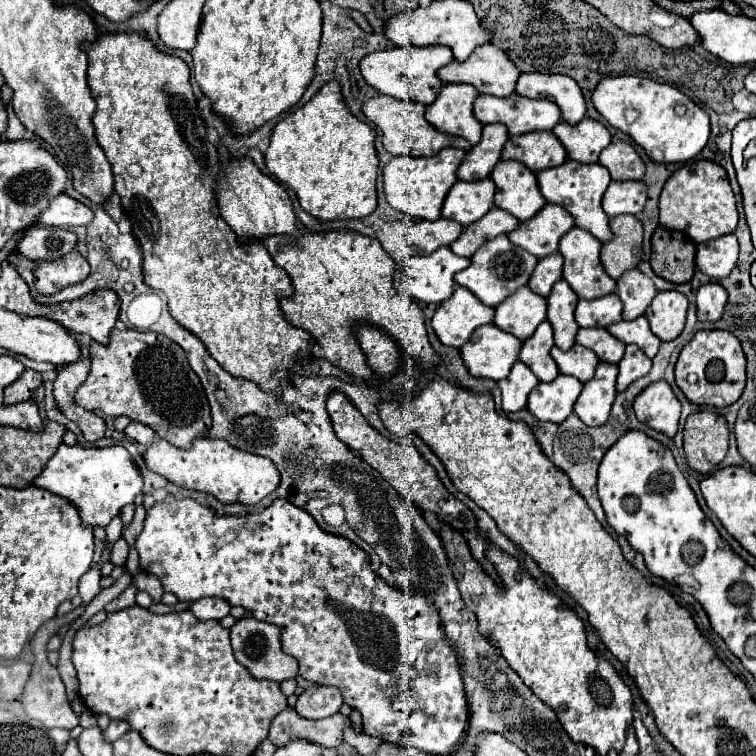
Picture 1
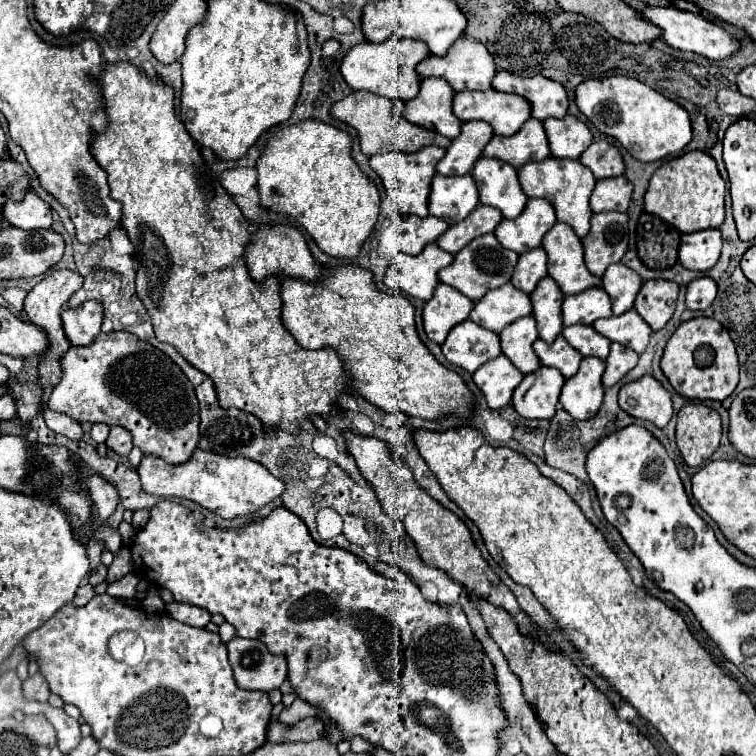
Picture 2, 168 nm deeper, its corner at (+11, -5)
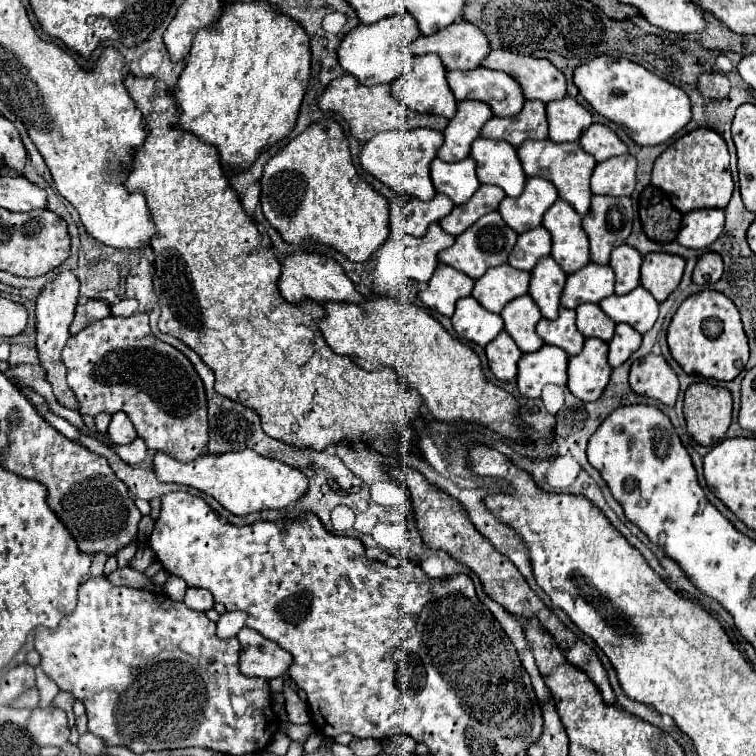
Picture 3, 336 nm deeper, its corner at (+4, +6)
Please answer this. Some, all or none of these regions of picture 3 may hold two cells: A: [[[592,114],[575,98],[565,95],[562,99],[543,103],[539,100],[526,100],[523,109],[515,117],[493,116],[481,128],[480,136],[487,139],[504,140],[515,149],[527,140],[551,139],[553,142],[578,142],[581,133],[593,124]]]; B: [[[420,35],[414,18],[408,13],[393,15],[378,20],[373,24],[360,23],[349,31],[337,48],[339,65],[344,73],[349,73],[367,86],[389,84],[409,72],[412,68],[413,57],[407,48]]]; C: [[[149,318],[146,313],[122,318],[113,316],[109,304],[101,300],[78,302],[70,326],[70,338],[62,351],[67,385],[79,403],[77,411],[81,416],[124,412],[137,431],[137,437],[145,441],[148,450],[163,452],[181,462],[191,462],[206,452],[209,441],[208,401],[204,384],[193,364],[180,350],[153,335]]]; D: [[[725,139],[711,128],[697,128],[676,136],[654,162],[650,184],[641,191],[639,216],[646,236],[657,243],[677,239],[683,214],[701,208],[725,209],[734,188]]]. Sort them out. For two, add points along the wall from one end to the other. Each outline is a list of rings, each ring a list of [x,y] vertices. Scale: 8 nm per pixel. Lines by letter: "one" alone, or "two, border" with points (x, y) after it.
A: two, border (546, 103), (545, 114), (548, 138)
B: one
C: two, border (111, 315), (109, 314), (94, 321), (70, 335)
D: two, border (650, 182), (652, 185), (661, 188), (682, 214)

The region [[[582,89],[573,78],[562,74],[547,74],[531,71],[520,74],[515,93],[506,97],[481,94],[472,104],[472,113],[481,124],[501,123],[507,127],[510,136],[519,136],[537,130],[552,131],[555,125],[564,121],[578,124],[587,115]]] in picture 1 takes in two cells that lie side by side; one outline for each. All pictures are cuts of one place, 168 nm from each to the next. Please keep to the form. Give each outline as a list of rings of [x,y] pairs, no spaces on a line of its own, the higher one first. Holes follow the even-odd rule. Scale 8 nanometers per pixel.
[[[531,71],[520,74],[515,93],[527,98],[545,98],[559,107],[562,121],[578,124],[587,115],[584,94],[573,78],[562,74]]]
[[[517,93],[506,97],[481,94],[472,104],[472,113],[481,124],[501,123],[507,127],[510,136],[519,136],[537,130],[552,131],[555,125],[562,121],[559,107],[545,98],[527,98]]]

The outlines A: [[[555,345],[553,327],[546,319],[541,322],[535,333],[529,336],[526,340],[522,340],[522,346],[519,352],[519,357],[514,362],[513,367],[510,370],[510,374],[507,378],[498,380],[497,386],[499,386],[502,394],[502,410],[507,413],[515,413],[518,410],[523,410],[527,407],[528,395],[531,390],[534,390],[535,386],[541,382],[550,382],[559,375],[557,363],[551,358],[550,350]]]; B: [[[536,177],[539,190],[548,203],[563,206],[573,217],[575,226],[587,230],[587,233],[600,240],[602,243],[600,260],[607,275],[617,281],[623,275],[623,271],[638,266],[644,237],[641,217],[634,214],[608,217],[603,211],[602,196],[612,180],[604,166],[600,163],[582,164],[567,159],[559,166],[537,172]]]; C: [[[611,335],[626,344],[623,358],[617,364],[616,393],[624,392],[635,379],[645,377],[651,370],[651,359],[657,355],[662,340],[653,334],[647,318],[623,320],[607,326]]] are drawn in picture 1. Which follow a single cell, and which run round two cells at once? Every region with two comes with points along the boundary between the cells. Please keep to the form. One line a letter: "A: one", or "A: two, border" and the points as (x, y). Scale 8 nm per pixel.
A: two, border (517, 359), (520, 359), (540, 380)
B: two, border (610, 217), (608, 225), (611, 236), (601, 242)
C: two, border (626, 344), (634, 343), (651, 358)

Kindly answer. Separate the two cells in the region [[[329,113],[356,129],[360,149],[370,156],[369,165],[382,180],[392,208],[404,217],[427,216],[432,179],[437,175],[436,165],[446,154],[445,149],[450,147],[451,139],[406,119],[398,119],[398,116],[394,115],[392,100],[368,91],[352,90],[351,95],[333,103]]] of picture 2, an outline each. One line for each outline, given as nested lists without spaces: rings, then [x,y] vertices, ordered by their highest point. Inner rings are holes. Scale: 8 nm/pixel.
[[[352,90],[351,95],[347,95],[344,99],[333,103],[329,113],[339,121],[356,129],[360,139],[360,149],[369,156],[390,151],[417,153],[423,147],[429,147],[430,145],[437,145],[445,150],[451,144],[451,139],[443,137],[436,131],[424,129],[424,127],[410,123],[406,119],[398,119],[398,116],[394,115],[392,100],[368,91]]]
[[[437,145],[423,147],[417,153],[401,153],[401,151],[390,151],[370,156],[369,165],[379,175],[387,192],[390,205],[401,215],[420,216],[423,218],[429,214],[428,199],[432,179],[437,175],[436,165],[442,160],[446,150]]]

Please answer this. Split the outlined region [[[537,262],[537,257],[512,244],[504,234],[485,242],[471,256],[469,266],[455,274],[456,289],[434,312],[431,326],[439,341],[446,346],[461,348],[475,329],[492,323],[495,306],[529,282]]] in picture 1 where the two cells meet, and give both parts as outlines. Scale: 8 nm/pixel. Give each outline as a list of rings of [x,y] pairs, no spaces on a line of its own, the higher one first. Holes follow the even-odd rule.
[[[501,234],[479,247],[477,252],[471,256],[469,266],[457,272],[454,279],[456,285],[471,290],[471,293],[475,294],[476,298],[479,298],[481,302],[495,308],[509,294],[529,282],[532,270],[534,270],[537,262],[537,257],[526,252],[520,246],[515,246],[509,240],[509,237]]]
[[[456,285],[451,297],[438,305],[431,326],[441,343],[461,348],[475,329],[492,323],[493,316],[494,308],[481,302],[471,290]]]

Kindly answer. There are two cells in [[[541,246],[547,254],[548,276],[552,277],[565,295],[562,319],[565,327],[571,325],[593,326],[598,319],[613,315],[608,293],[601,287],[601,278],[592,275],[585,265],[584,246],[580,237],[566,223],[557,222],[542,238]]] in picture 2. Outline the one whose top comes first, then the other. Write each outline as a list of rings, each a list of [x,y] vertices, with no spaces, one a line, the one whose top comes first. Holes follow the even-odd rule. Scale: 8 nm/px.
[[[566,223],[554,224],[541,246],[547,254],[548,276],[565,296],[601,286],[601,278],[592,275],[585,265],[582,240]]]
[[[601,286],[584,290],[577,295],[567,295],[562,305],[565,327],[571,325],[593,326],[598,319],[613,315],[608,293]]]

